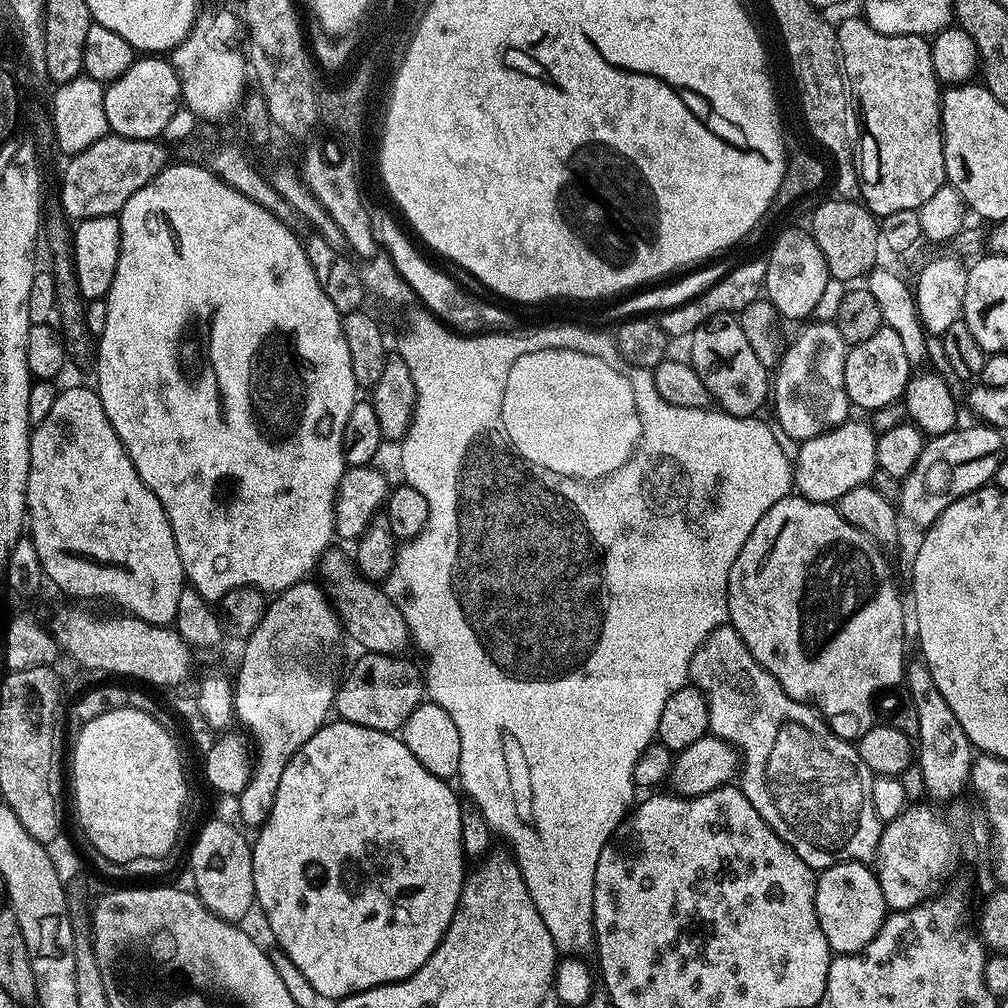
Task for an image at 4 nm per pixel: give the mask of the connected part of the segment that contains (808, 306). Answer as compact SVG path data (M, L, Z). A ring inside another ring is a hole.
M788 228L776 236L772 249L766 253L768 265L764 279L763 295L776 307L777 313L788 320L807 321L812 316L814 306L822 299L826 291L826 282L830 279L826 258L818 250L811 231L800 228Z

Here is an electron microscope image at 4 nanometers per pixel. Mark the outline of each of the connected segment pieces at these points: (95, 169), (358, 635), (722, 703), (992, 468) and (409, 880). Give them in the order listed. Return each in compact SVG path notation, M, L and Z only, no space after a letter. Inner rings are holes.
M115 134L98 138L94 146L86 146L86 150L67 161L64 177L60 180L63 215L72 222L99 216L116 216L130 197L138 194L138 190L142 190L146 182L153 180L163 168L168 167L170 157L167 150L169 151L159 139L127 140L124 136Z
M329 550L324 553L322 559L319 561L318 564L318 573L320 572L319 579L322 581L323 587L326 589L327 595L330 597L331 603L334 605L334 611L342 625L343 631L352 638L353 642L356 644L361 644L361 649L364 652L381 652L382 654L400 654L403 653L405 650L404 647L409 647L410 644L410 637L408 634L408 627L406 626L406 620L402 618L402 610L398 610L398 606L396 603L389 598L389 596L384 593L383 587L377 586L373 581L368 580L367 577L363 575L356 567L353 557L351 555L348 556L344 552L335 552L335 550Z
M731 626L714 630L706 638L706 642L702 642L702 646L698 646L698 650L690 662L688 674L691 683L707 695L708 713L710 714L708 727L711 735L732 745L742 761L738 768L738 787L740 791L746 794L750 806L754 806L754 810L758 810L758 814L762 814L762 818L778 834L778 838L782 838L790 845L794 850L794 854L798 854L798 858L802 858L802 862L806 862L814 870L823 870L835 864L840 864L844 860L875 861L882 821L880 821L874 810L874 798L872 797L874 773L868 769L866 762L862 762L859 747L840 736L835 736L827 720L811 704L803 704L794 698L790 698L790 694L786 694L786 690L782 690L779 682L757 662L754 654L750 654L750 650L746 650L746 642L742 642L740 635Z
M991 426L980 428L957 427L955 430L931 437L925 443L914 470L905 476L900 485L898 512L905 521L917 524L926 530L958 498L974 490L985 487L995 477L996 467L1000 464L1001 433ZM908 519L908 520L907 520Z
M339 718L325 722L290 758L286 770L282 770L282 782L278 782L278 794L274 794L274 810L270 818L258 829L252 844L252 865L254 866L254 890L256 904L264 911L264 920L272 931L275 947L280 948L302 970L303 976L326 998L341 1001L362 990L377 988L383 984L396 984L417 970L434 954L442 942L454 910L460 904L466 875L466 857L462 846L461 797L457 789L447 780L438 778L406 750L399 735L382 730L370 730L366 726L351 724Z

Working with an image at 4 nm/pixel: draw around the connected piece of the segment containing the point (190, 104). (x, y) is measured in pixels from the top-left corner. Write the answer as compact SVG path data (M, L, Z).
M196 42L181 43L170 54L172 68L180 78L181 101L201 121L224 120L241 111L246 99L246 78L248 79L248 64L240 64L238 56L226 58L210 54L208 58L198 56Z

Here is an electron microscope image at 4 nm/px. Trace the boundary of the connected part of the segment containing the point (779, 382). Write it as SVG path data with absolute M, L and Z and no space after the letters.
M812 322L808 326L789 348L787 345L783 349L770 388L770 404L776 407L775 423L778 428L780 423L779 431L793 442L831 432L850 416L850 401L846 394L849 345L844 343L842 334L838 334L835 323Z

